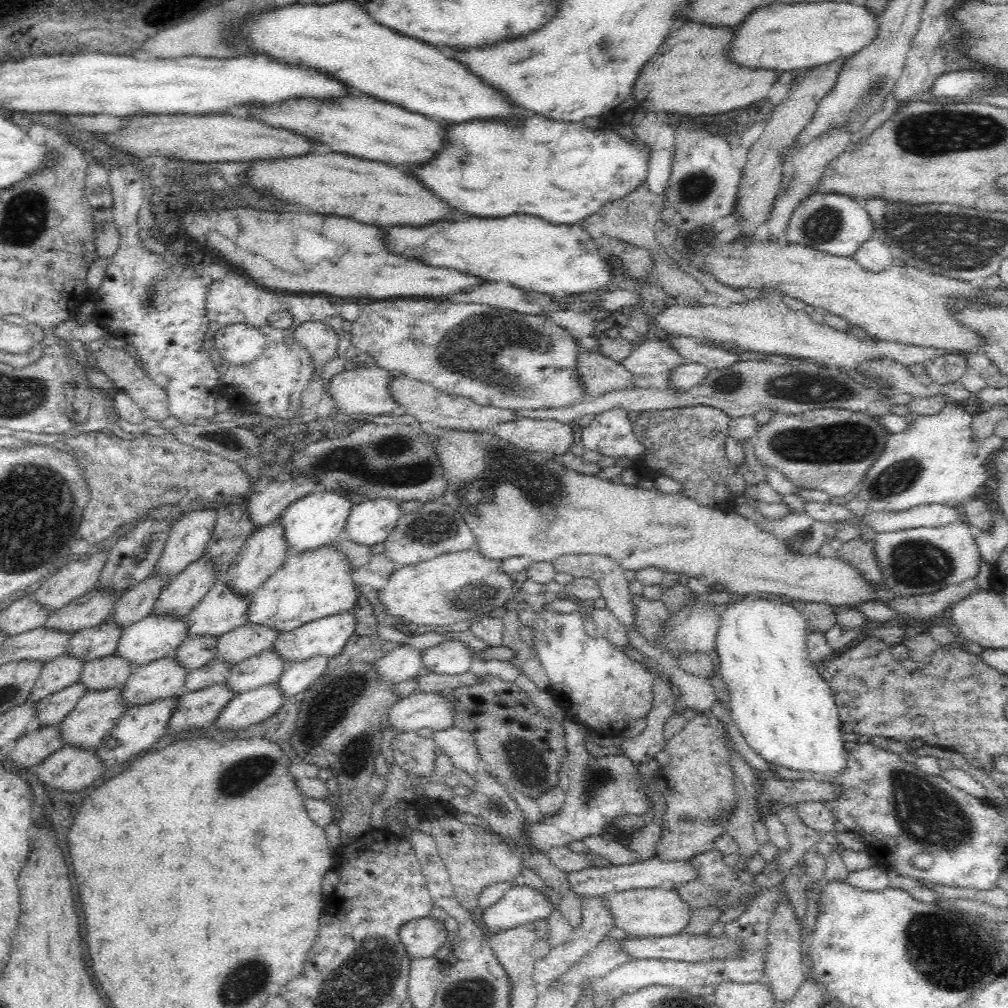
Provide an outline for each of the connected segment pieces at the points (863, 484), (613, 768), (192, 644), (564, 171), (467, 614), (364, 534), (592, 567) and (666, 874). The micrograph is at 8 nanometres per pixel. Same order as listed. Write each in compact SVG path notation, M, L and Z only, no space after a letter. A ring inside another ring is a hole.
M948 401L938 414L920 415L906 430L890 434L881 455L876 457L857 484L857 500L864 500L867 511L873 512L903 512L924 504L940 504L960 509L967 499L975 497L976 488L988 484L991 475L989 458L1002 450L1003 439L995 434L988 436L986 440L971 439L972 417L973 415L962 409L958 403Z
M566 718L563 733L568 754L568 775L570 784L565 795L565 802L558 812L545 816L541 821L528 821L523 828L525 834L525 854L549 854L550 848L561 847L570 841L580 840L585 836L600 835L608 822L623 814L642 814L652 807L649 796L637 788L639 777L637 764L628 756L608 755L594 759L585 749L585 734L588 727L583 723Z
M215 636L186 638L172 658L186 670L198 670L215 658L216 643Z
M530 116L530 118L520 118L520 122L514 126L508 126L499 120L476 120L476 122L468 122L468 124L450 126L450 146L446 146L446 150L436 160L432 160L430 164L426 164L422 168L416 168L414 172L436 196L446 200L452 208L456 208L460 212L470 212L470 214L482 216L482 218L504 218L504 216L512 216L512 214L528 214L528 216L538 216L550 224L578 224L578 222L581 224L582 220L596 214L605 204L632 194L636 188L640 188L640 184L644 184L649 170L650 154L650 145L638 138L636 140L625 138L622 132L614 128L586 128L582 121L548 122L538 116ZM464 146L470 152L470 160L466 158L466 164L464 164Z
M476 548L438 556L396 569L390 574L388 584L377 592L377 598L382 611L398 618L403 625L445 627L463 620L474 621L493 608L505 605L510 598L514 582L500 572L500 563L484 558Z
M384 498L363 500L352 505L344 529L352 543L371 547L393 532L401 516L400 502Z
M572 554L551 562L554 571L573 577L590 578L600 588L607 608L623 625L633 627L633 604L624 569L616 560L600 554Z
M652 858L641 863L623 865L612 864L609 867L592 867L565 873L570 890L578 897L592 898L592 896L607 896L611 893L639 888L654 888L677 885L695 877L695 870L687 860L662 862Z

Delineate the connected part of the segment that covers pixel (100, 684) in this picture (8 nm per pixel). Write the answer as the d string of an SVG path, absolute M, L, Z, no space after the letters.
M111 655L101 660L84 663L79 674L77 684L81 684L87 691L98 691L121 688L128 680L134 666L124 659Z

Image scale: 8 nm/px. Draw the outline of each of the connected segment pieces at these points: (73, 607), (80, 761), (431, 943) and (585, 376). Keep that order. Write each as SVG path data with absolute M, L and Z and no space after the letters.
M96 589L88 591L78 600L50 613L44 621L43 628L73 635L80 630L100 626L107 620L118 596L120 594Z
M62 746L32 768L41 786L54 793L81 792L103 770L103 762L98 760L94 749L80 750L73 746Z
M428 916L402 924L397 933L407 956L411 959L433 957L451 938L444 928L446 923Z
M580 351L577 354L575 376L580 381L584 392L596 396L630 388L634 378L619 362L599 352Z

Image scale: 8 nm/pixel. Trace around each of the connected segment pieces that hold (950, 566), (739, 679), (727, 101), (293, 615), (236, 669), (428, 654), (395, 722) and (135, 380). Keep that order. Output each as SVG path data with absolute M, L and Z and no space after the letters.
M963 518L941 528L922 526L920 528L876 533L873 540L874 555L876 555L876 561L878 561L880 571L882 571L884 587L894 597L921 596L933 594L948 586L961 584L968 578L974 578L978 574L981 557L975 537L975 531Z
M747 596L740 602L732 602L729 606L724 607L720 615L722 615L722 622L720 622L720 630L718 630L718 636L716 636L717 652L714 657L716 668L730 691L729 696L731 700L728 702L727 708L734 721L733 724L736 724L739 728L752 750L764 758L766 762L774 764L778 769L788 768L788 770L796 770L796 772L801 772L807 777L828 779L831 775L840 774L846 768L846 764L848 764L847 752L844 749L846 741L842 737L840 711L838 711L838 705L836 705L836 699L834 699L830 686L819 675L815 664L809 660L806 623L795 609L794 604L790 604L783 599L775 601L761 600L755 598L755 596Z
M684 21L640 72L634 85L634 105L654 112L664 110L698 116L746 108L752 102L766 98L778 80L778 72L770 68L744 68L730 60L728 44L734 36L736 26L726 30L720 26Z
M333 544L290 557L262 587L249 596L246 623L265 626L276 632L290 632L326 616L349 612L361 591L352 581L353 568Z
M264 650L249 660L234 665L221 682L233 694L242 694L254 688L275 684L287 667L272 650Z
M446 640L422 651L422 667L436 674L458 675L468 671L472 650L457 640Z
M440 691L413 692L387 708L386 720L397 733L416 733L422 728L437 731L452 727L453 716L449 698Z
M103 346L102 349L95 352L95 370L100 370L115 384L117 391L123 390L139 406L141 412L145 415L146 421L166 420L169 414L169 396L159 384L156 384L148 374L144 373L138 365L138 359L131 356L126 350Z

